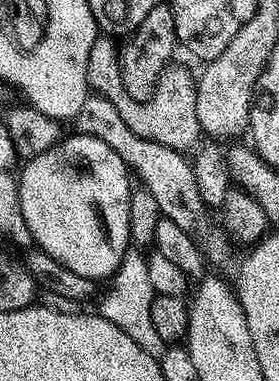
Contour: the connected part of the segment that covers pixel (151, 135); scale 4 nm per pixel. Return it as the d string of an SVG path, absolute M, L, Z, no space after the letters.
M104 33L98 34L93 44L91 54L91 89L93 93L99 93L111 100L116 109L116 114L127 127L134 131L135 135L151 142L163 143L173 150L191 155L193 174L200 198L203 199L206 208L220 210L226 193L231 188L229 170L226 167L224 150L216 140L205 137L199 127L199 119L195 115L195 95L197 83L192 74L179 62L170 62L159 75L155 91L145 101L136 101L127 95L127 91L121 86L121 56L118 40L114 36Z

